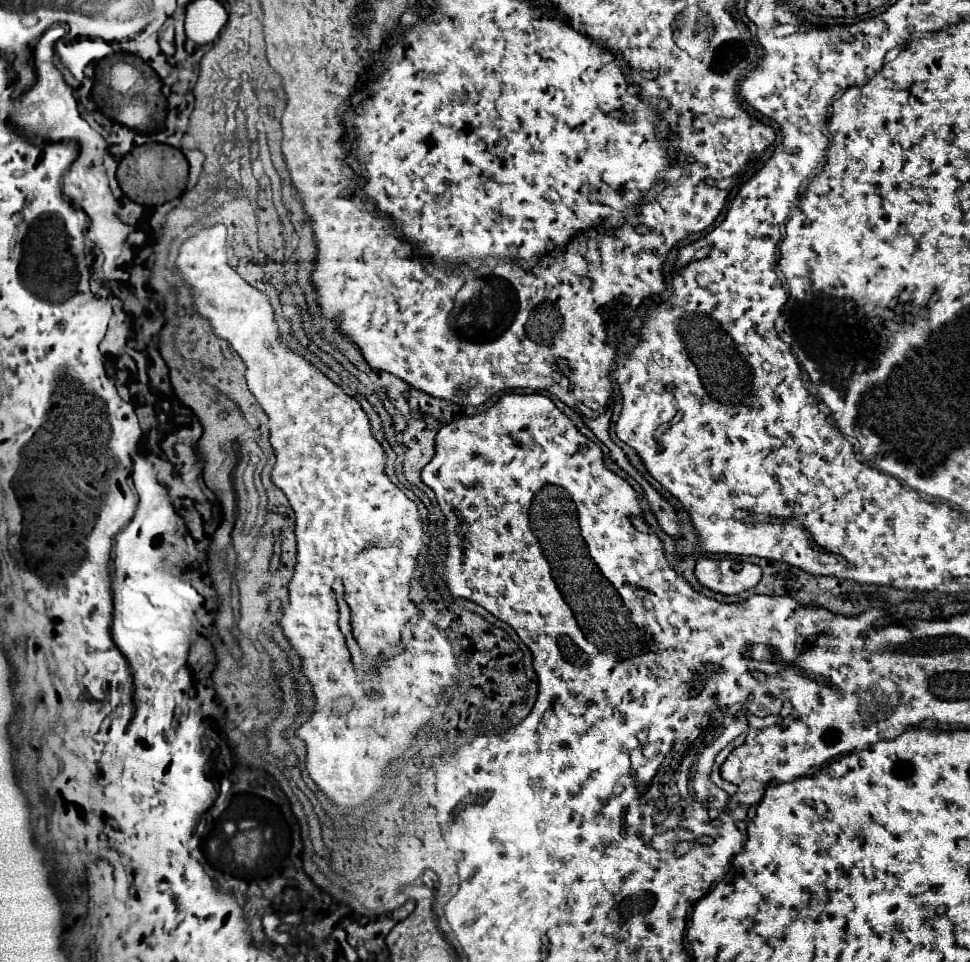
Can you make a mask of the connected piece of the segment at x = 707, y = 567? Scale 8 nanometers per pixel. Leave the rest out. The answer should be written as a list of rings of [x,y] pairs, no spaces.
[[[700,558],[696,562],[696,578],[702,586],[726,594],[726,596],[734,596],[740,592],[746,592],[750,588],[754,588],[760,582],[762,570],[756,564],[750,562],[734,562],[728,558]]]

